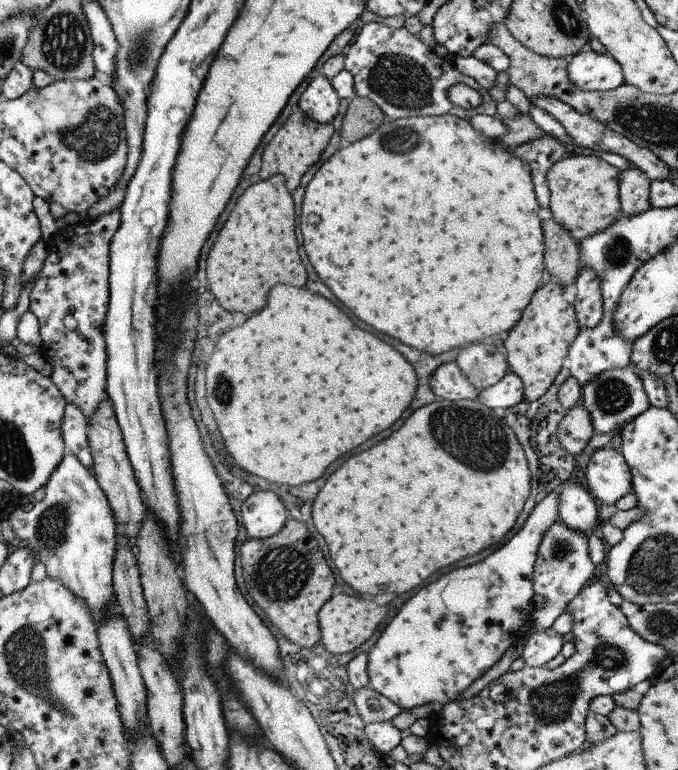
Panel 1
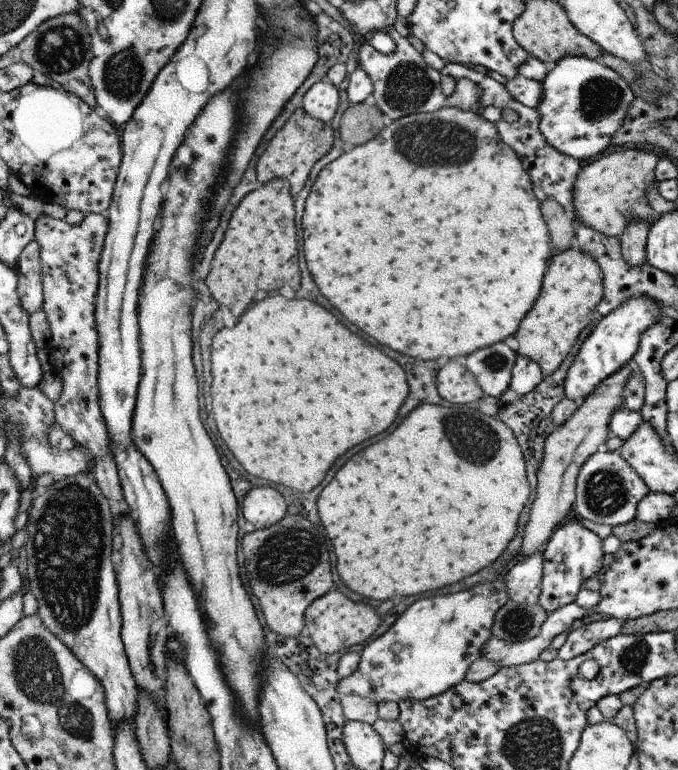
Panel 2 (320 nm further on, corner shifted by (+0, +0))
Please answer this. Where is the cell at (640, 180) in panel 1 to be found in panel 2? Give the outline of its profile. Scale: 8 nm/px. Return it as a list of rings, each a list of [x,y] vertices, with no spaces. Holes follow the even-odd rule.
[[[634,220],[628,224],[623,235],[618,236],[622,258],[630,266],[642,266],[646,263],[646,238],[651,224],[646,220]]]

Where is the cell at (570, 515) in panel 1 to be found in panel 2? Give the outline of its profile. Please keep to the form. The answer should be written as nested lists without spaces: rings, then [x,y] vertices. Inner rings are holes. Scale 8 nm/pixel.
[[[573,516],[559,525],[542,551],[545,553],[545,567],[539,606],[544,613],[554,613],[574,603],[582,584],[588,578],[596,577],[596,574],[602,570],[602,558],[604,558],[602,540],[598,534],[580,526]]]

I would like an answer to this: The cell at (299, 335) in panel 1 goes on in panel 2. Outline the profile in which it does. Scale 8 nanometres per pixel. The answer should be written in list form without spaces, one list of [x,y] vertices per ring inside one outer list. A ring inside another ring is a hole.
[[[279,293],[261,295],[234,328],[224,327],[212,340],[212,408],[230,452],[256,478],[310,492],[334,462],[350,448],[390,428],[410,389],[403,367],[348,330],[315,301],[288,300]]]

